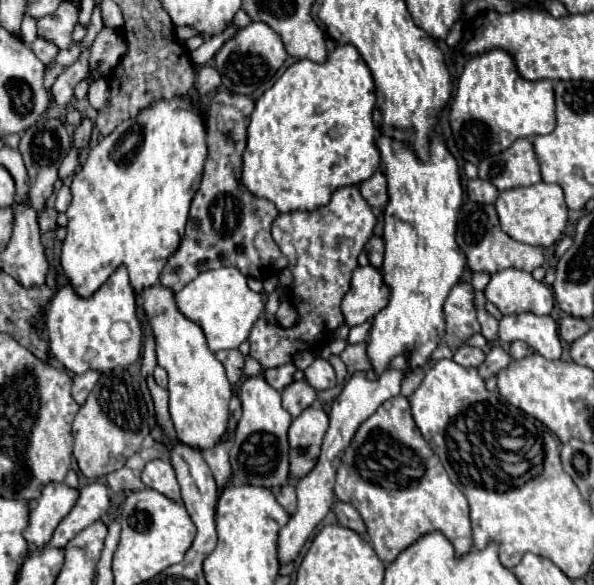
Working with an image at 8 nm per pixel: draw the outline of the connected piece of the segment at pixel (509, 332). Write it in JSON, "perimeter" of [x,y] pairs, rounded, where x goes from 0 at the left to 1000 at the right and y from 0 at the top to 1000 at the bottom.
{"perimeter":[[[864,535],[857,542],[843,542],[837,583],[864,586],[870,579],[884,583],[921,614],[944,610],[944,583],[931,542],[904,542],[901,535]]]}

